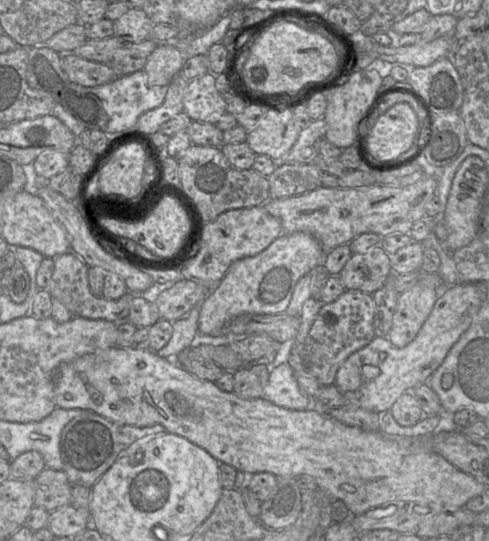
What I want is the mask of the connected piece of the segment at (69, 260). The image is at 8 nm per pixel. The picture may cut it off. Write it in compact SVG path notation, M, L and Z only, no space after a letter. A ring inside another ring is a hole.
M67 252L53 258L54 270L47 287L53 298L62 302L71 312L73 317L79 316L87 319L103 319L114 323L127 321L129 308L135 294L127 292L116 300L95 296L91 293L88 285L88 266L72 252Z

